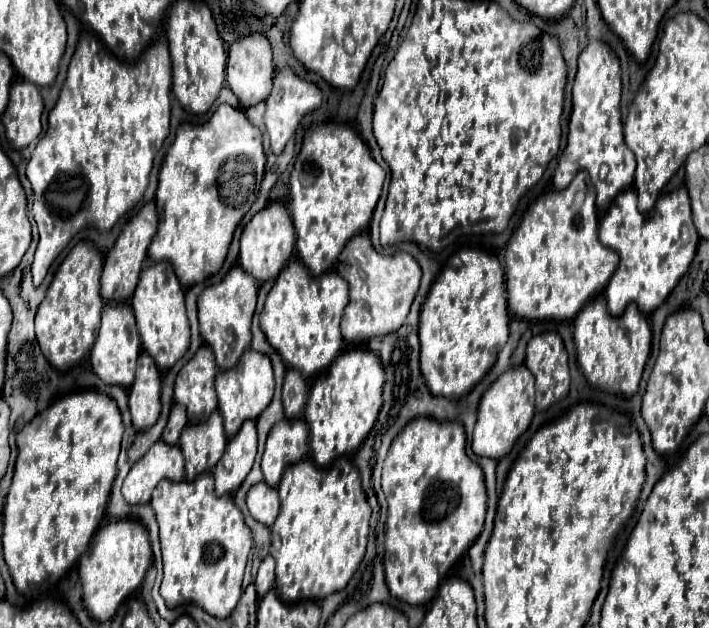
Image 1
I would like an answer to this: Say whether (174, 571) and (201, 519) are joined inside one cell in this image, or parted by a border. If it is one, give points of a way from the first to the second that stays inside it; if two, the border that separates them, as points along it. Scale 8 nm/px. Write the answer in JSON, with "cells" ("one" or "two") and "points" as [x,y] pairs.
{"cells":"one","points":[[187,567]]}

